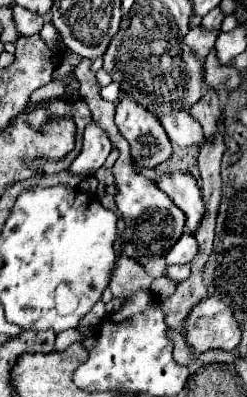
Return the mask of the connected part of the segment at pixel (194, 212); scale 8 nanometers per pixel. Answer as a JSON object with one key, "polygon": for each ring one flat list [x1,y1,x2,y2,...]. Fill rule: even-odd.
{"polygon":[[172,173,164,175,158,181,158,187,166,191,166,195,184,211,186,215,186,229,196,233,198,225,206,213,200,189,196,185,196,179,188,173]]}

